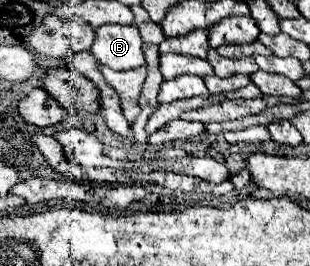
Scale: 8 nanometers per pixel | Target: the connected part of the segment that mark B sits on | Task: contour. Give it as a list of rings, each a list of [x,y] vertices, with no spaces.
[[[100,26],[90,52],[100,64],[112,70],[132,70],[146,64],[136,26]]]

